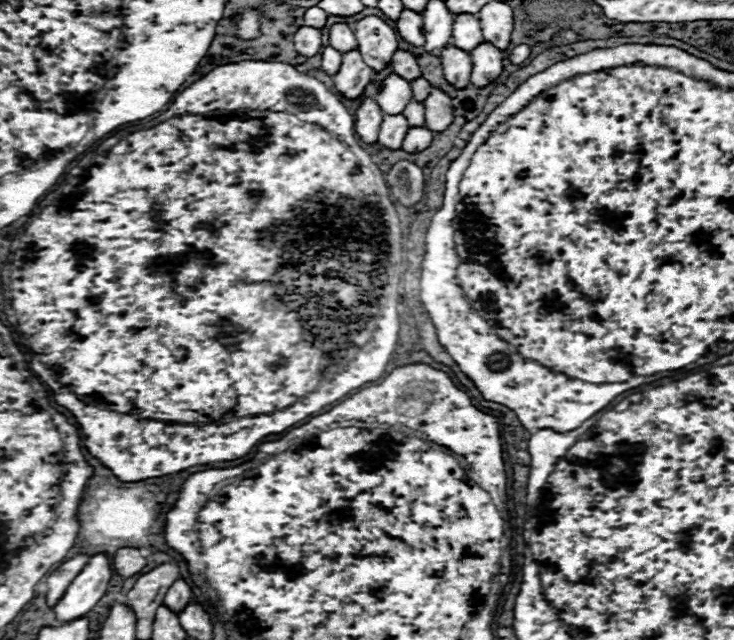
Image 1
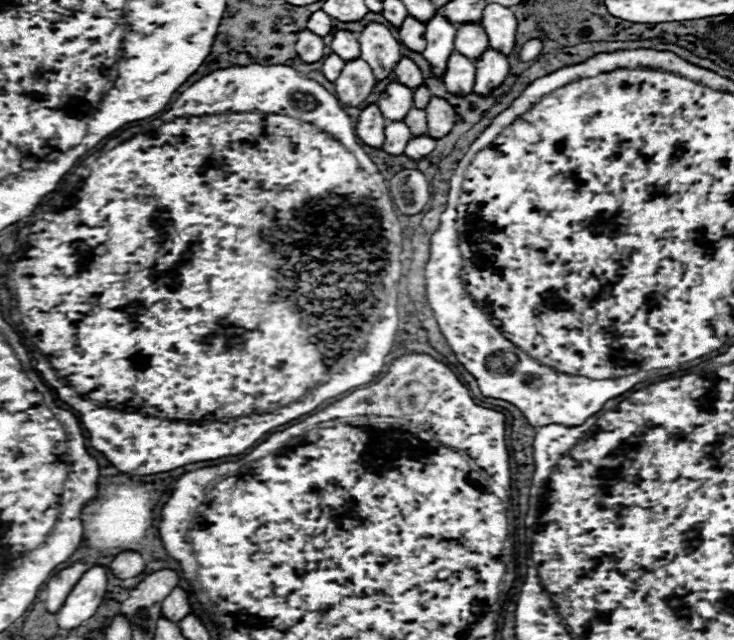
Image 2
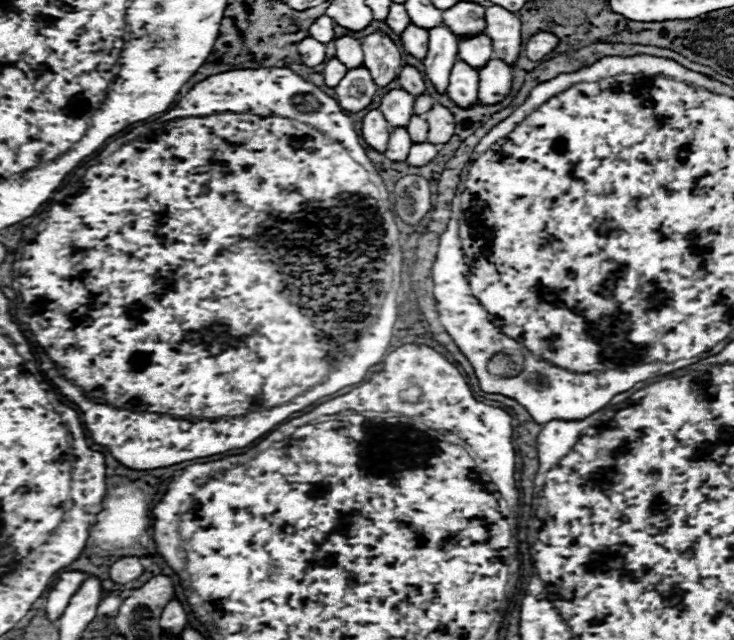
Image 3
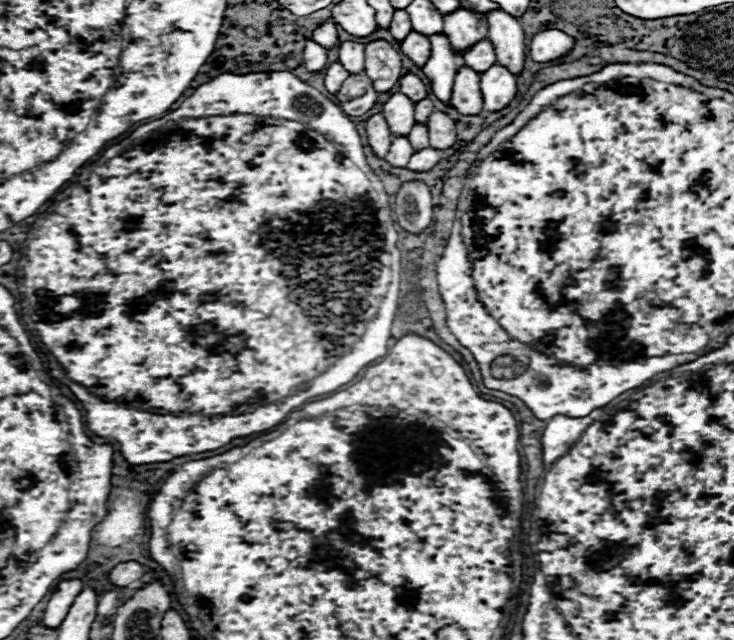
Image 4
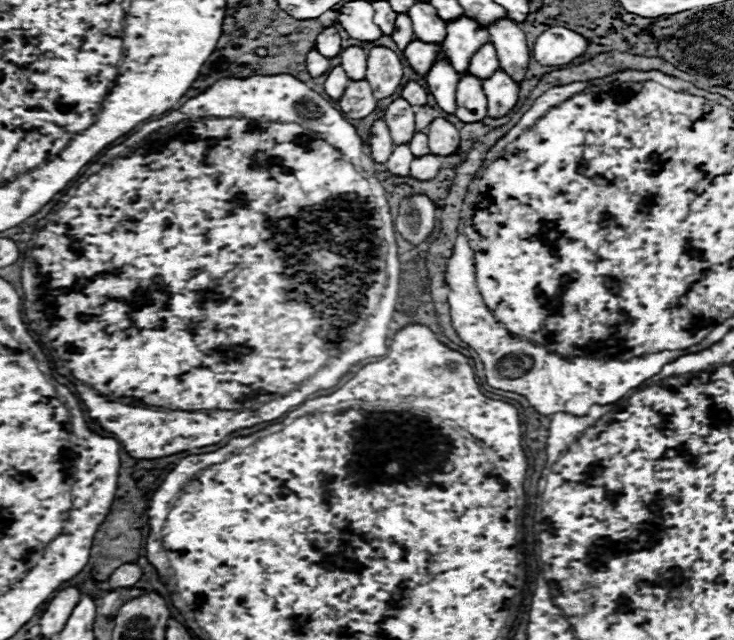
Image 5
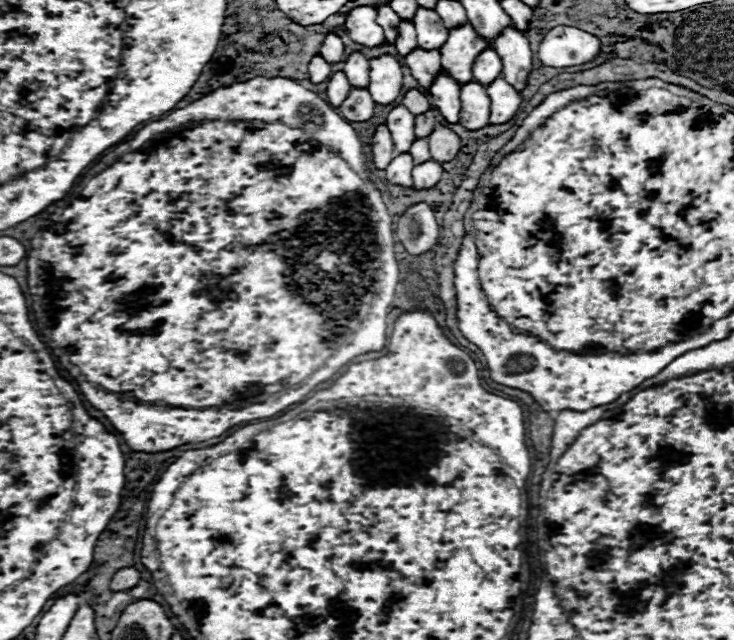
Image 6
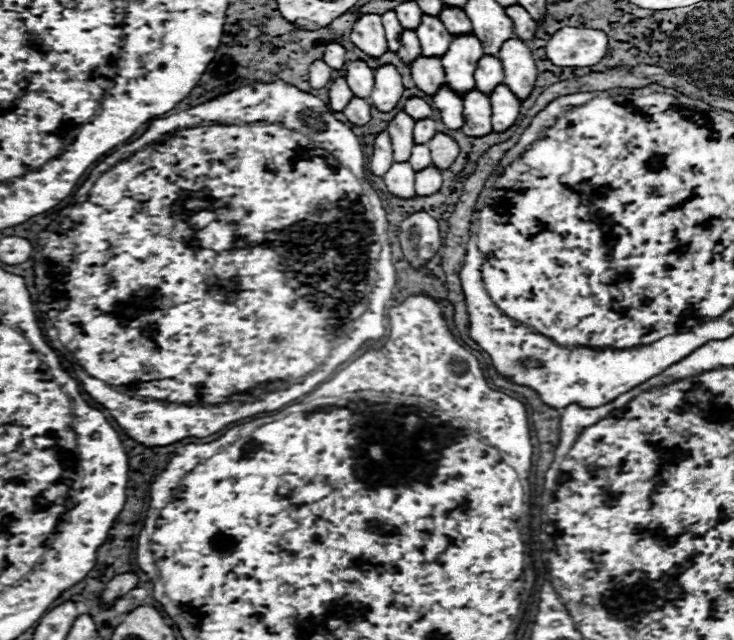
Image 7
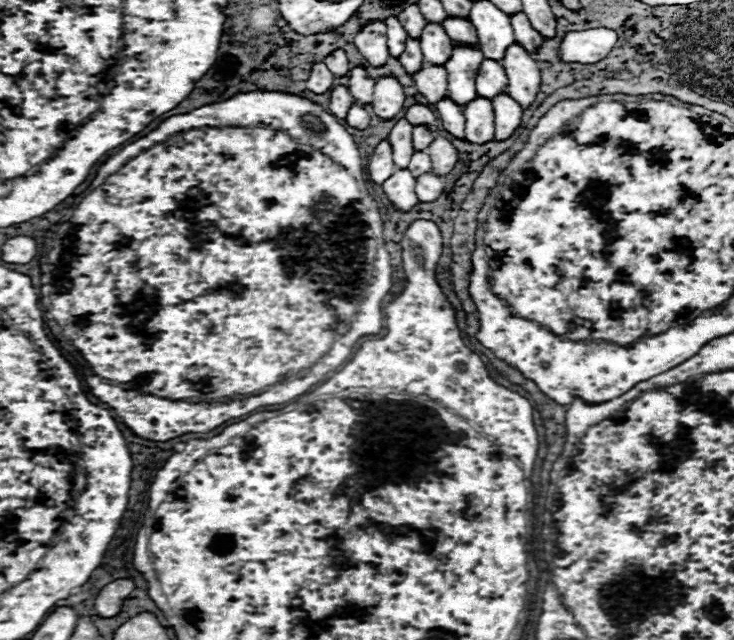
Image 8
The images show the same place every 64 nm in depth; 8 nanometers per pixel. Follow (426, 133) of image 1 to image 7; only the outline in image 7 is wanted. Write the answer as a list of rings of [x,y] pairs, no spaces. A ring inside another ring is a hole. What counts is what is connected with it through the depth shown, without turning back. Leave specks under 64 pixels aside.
[[[434,166],[420,170],[416,174],[416,194],[418,196],[432,196],[442,188],[442,172]]]

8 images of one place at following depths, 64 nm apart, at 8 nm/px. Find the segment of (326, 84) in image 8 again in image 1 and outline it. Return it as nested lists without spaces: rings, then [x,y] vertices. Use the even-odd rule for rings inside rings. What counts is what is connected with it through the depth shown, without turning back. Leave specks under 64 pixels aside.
[[[302,26],[296,34],[294,34],[294,48],[300,56],[312,58],[316,54],[320,54],[322,50],[322,40],[320,40],[320,30],[310,28],[310,26]]]

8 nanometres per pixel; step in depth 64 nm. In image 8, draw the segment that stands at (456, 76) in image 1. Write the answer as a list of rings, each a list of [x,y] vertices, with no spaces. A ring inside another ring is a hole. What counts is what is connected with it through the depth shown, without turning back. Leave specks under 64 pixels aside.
[[[478,96],[464,108],[466,116],[466,140],[472,144],[486,144],[494,140],[494,110],[492,104]]]

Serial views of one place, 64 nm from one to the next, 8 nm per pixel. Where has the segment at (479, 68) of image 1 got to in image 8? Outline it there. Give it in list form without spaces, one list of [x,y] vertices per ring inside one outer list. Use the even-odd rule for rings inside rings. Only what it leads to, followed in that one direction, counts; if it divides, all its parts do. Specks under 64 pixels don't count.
[[[504,92],[498,94],[498,98],[494,98],[492,106],[494,106],[494,122],[496,122],[494,124],[496,140],[506,140],[516,132],[516,128],[522,122],[522,108]]]

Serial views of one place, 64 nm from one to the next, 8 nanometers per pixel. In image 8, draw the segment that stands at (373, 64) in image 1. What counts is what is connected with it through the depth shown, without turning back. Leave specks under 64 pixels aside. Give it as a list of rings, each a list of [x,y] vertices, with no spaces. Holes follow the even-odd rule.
[[[392,76],[380,78],[376,82],[374,102],[372,102],[374,114],[382,120],[390,120],[402,110],[402,104],[404,104],[404,90],[398,84],[398,80]]]

